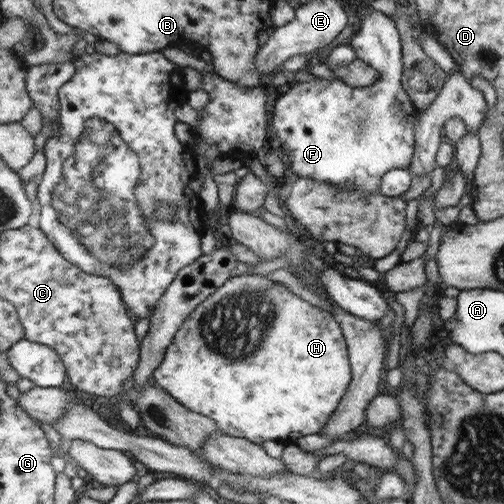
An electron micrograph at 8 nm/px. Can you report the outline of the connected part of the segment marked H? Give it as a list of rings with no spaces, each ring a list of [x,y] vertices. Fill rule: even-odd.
[[[243,275],[231,277],[221,288],[218,288],[214,294],[211,294],[195,308],[195,312],[187,317],[183,322],[181,330],[175,336],[175,342],[172,342],[166,350],[166,356],[163,363],[155,370],[154,378],[157,385],[164,388],[173,398],[184,403],[187,408],[195,412],[214,418],[219,425],[219,429],[227,435],[238,438],[247,438],[256,444],[261,442],[278,441],[285,446],[295,444],[295,440],[302,436],[317,434],[323,431],[323,426],[334,416],[343,397],[346,396],[347,389],[351,384],[351,364],[349,364],[349,346],[346,336],[342,332],[342,327],[334,314],[329,314],[305,302],[297,294],[293,294],[284,284],[279,284],[276,280],[271,280],[268,275]]]

